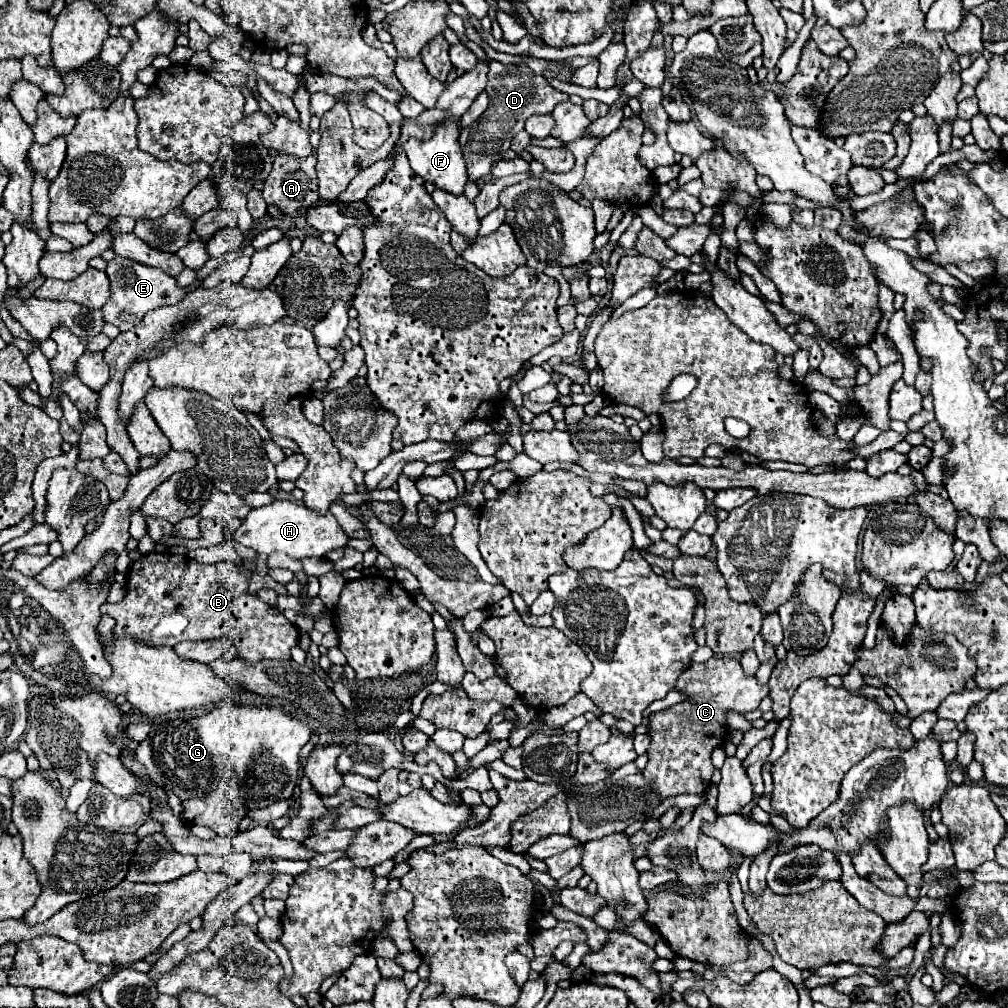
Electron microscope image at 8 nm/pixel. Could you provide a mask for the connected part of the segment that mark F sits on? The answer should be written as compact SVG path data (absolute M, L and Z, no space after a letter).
M446 120L442 126L438 126L434 130L434 136L430 140L414 140L410 138L404 146L404 152L410 160L412 170L422 176L426 182L434 184L440 190L446 190L454 196L460 196L464 192L464 186L468 182L466 176L466 164L462 158L462 150L458 144L458 134L460 134L460 126L456 120Z

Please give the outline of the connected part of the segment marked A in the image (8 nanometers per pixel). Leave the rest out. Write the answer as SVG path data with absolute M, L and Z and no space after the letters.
M278 154L274 158L272 172L264 180L264 188L262 188L266 204L278 206L292 220L302 216L308 208L316 206L318 204L318 186L316 186L316 168L314 166L316 166L316 156L314 154L308 156L308 158L300 158L300 160L296 160L292 156Z

